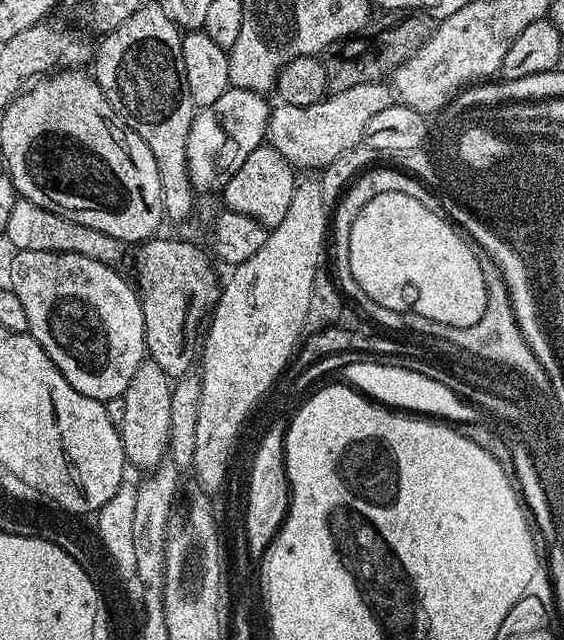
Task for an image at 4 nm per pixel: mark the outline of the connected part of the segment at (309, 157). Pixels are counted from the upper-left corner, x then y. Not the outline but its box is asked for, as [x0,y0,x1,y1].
[268,81,395,169]

